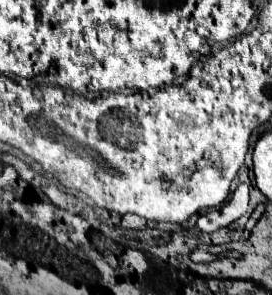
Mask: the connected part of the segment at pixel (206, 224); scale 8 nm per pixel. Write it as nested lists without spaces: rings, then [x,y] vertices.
[[[239,183],[239,187],[233,191],[231,199],[225,205],[221,205],[219,209],[213,209],[197,219],[197,227],[203,233],[213,233],[221,227],[227,227],[229,223],[233,223],[235,219],[239,219],[241,215],[247,213],[247,205],[249,205],[249,185]]]

